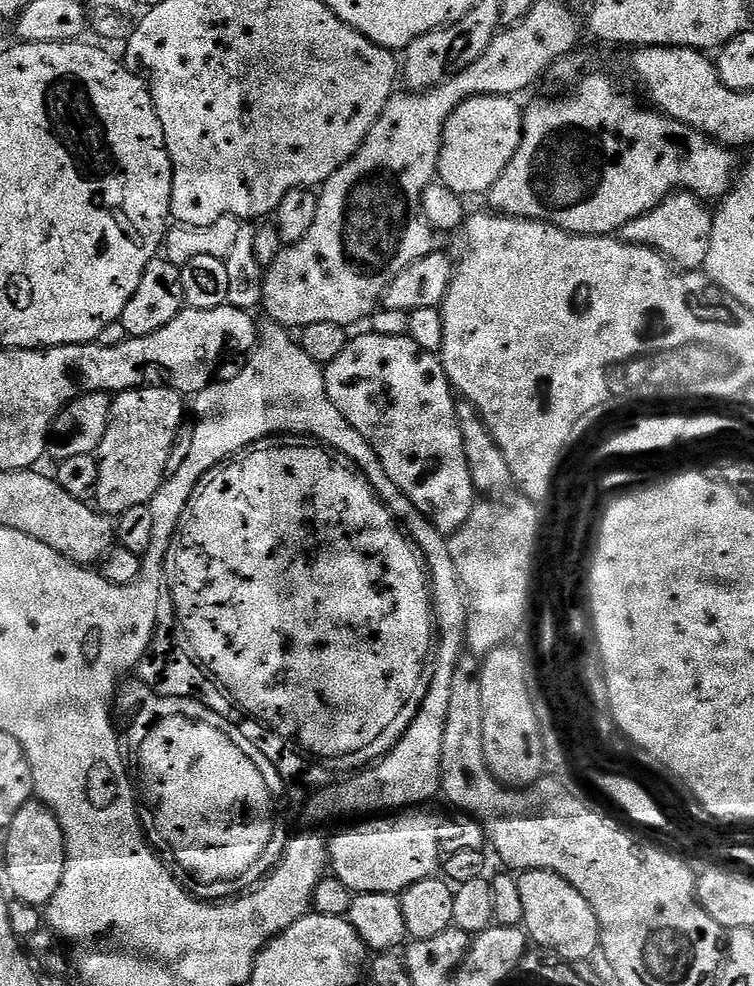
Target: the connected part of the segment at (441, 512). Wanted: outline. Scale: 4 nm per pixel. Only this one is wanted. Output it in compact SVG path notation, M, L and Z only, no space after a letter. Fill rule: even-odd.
M369 331L367 335L353 335L348 341L346 350L342 350L342 354L338 354L338 358L334 358L334 362L326 365L324 368L326 394L330 394L330 402L334 402L334 406L338 406L342 418L346 418L346 422L350 422L350 426L354 426L354 430L358 430L358 434L362 434L362 438L366 438L366 442L370 442L374 454L378 454L378 462L382 462L382 470L386 470L386 474L390 474L390 482L394 482L394 486L398 486L398 490L402 490L402 494L406 494L406 498L410 498L410 502L414 502L414 506L418 506L420 513L427 516L436 525L439 532L445 534L457 532L466 522L466 518L470 518L472 509L476 507L478 493L470 478L470 466L466 462L466 449L462 447L462 426L458 422L456 413L458 400L454 395L454 389L448 376L444 373L444 363L440 361L437 353L422 350L422 346L418 346L418 342L414 342L408 335L383 336L374 331Z

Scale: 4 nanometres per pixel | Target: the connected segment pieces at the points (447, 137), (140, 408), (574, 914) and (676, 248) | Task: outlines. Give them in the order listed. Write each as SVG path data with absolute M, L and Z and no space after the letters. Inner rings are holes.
M472 96L468 100L462 101L454 114L450 114L450 118L444 127L444 137L440 143L440 166L438 169L439 183L445 184L450 190L457 192L462 198L468 196L483 197L494 186L494 182L498 182L498 178L502 178L502 170L506 170L506 166L510 166L510 158L514 158L514 154L518 150L518 146L522 142L522 134L524 133L524 113L521 105L516 105L517 101L511 96Z
M145 386L112 396L106 438L94 455L98 462L98 490L95 507L115 518L133 506L150 505L168 475L166 461L178 430L186 423L185 397L173 388Z
M530 870L519 873L516 892L520 895L520 912L524 915L522 927L529 941L536 940L541 949L560 957L565 962L580 962L593 955L600 946L600 927L590 902L558 874ZM593 951L593 952L592 952ZM592 952L592 953L591 953Z
M673 192L654 210L634 218L634 222L626 222L618 236L625 244L641 244L654 249L677 269L700 270L706 262L706 254L710 254L713 215L713 209L699 196L690 192Z

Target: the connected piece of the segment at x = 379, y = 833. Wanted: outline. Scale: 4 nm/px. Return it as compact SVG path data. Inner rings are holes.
M404 810L383 818L364 818L353 828L342 829L328 840L331 875L337 876L354 894L402 894L414 882L436 876L442 868L442 820L424 811L428 810Z

